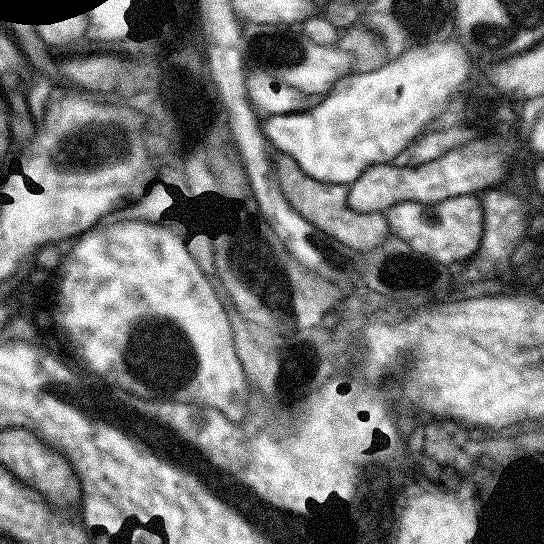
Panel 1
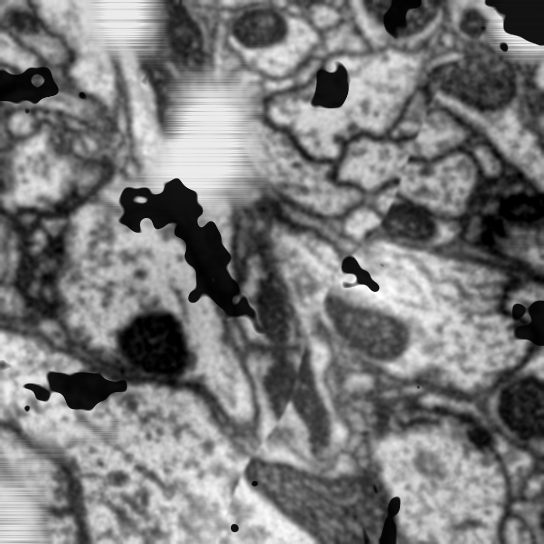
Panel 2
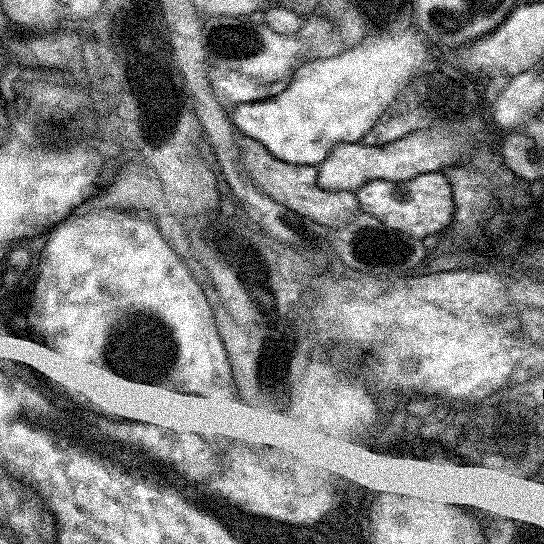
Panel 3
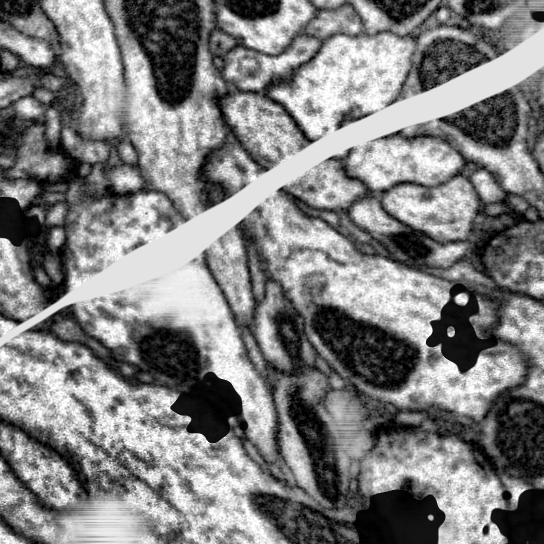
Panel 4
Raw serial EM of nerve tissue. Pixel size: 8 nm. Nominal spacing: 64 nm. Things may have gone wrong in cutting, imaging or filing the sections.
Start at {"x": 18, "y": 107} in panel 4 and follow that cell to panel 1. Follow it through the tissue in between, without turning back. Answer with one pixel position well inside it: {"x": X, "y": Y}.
{"x": 23, "y": 128}

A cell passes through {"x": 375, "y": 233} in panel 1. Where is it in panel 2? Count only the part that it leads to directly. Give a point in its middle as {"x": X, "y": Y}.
{"x": 277, "y": 160}

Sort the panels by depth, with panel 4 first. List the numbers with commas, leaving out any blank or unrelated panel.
4, 2, 3, 1

